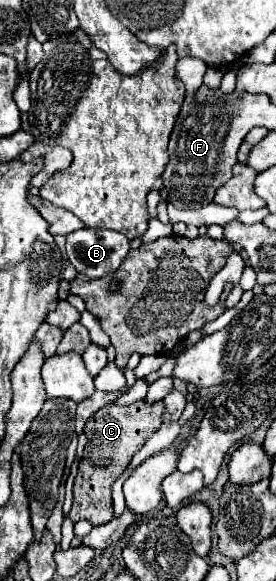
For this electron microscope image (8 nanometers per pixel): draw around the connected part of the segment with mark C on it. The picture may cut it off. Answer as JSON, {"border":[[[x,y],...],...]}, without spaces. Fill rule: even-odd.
{"border":[[[138,400],[130,406],[106,404],[104,408],[100,408],[90,416],[84,428],[88,442],[84,446],[84,454],[78,464],[78,476],[74,482],[74,504],[68,514],[70,520],[74,522],[88,520],[90,524],[100,526],[114,518],[112,484],[126,470],[132,456],[144,446],[150,434],[160,428],[164,412],[166,406],[162,400],[154,404],[148,404],[146,400]]]}

